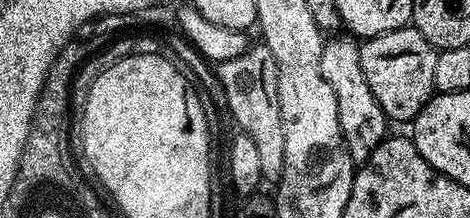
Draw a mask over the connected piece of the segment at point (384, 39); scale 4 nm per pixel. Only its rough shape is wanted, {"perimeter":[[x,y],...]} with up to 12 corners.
{"perimeter":[[413,25],[358,45],[369,93],[410,124],[436,94],[436,48]]}

